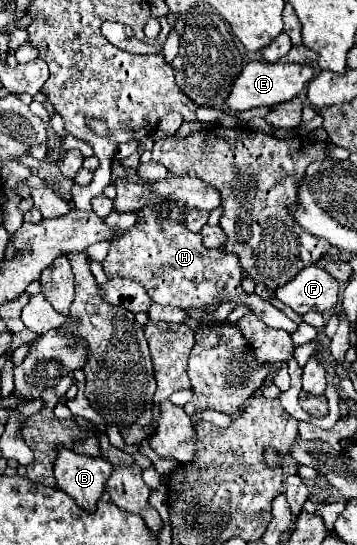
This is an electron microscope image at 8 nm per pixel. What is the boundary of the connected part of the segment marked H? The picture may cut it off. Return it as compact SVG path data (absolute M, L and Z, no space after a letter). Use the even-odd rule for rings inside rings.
M155 200L155 204L149 204L145 208L141 208L137 212L137 224L127 230L123 236L117 236L111 240L109 246L109 254L103 260L103 270L107 274L107 278L127 278L133 280L137 284L141 284L153 298L153 302L163 304L163 306L175 306L175 308L203 308L209 304L219 304L223 300L235 300L237 304L249 304L251 310L271 328L281 328L285 332L295 332L297 324L293 320L289 320L281 310L277 310L273 304L265 302L261 296L257 294L245 294L241 288L241 264L239 258L233 252L225 252L223 248L205 248L203 246L203 236L191 232L185 222L183 222L183 212L185 208L179 204L175 206L175 202L167 204L163 200Z

